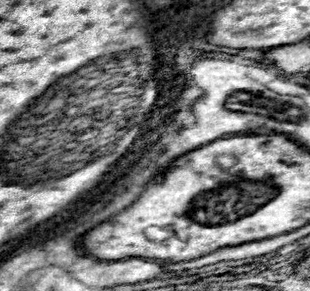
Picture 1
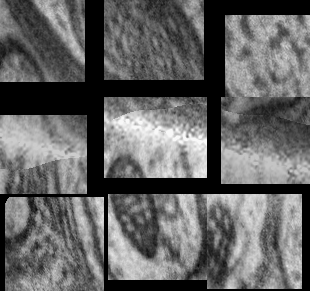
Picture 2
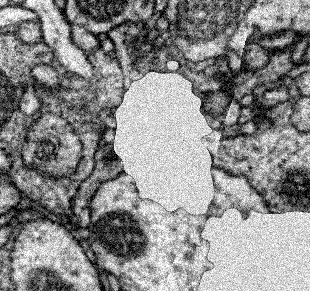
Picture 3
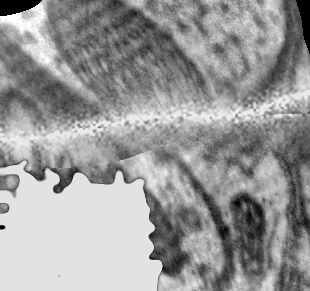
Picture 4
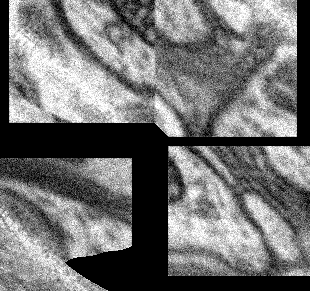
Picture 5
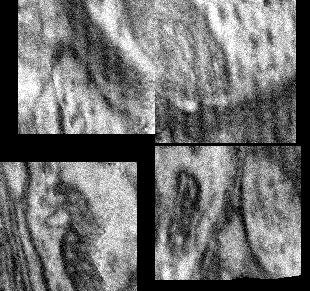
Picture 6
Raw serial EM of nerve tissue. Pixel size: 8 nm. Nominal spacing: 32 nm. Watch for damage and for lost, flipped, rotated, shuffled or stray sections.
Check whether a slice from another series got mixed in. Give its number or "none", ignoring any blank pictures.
3

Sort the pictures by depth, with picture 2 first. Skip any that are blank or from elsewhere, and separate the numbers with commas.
2, 5, 4, 6, 1

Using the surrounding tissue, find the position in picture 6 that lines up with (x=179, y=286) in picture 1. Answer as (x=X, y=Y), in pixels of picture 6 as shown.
(x=0, y=218)

